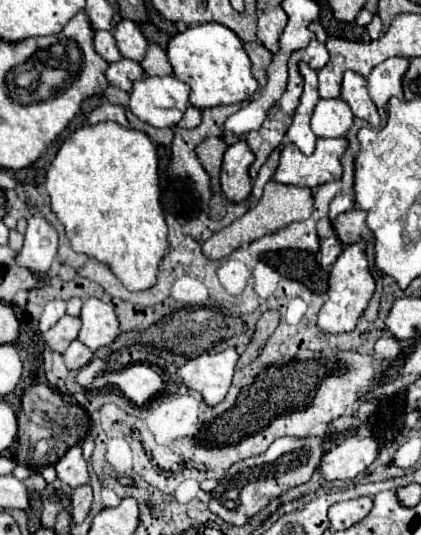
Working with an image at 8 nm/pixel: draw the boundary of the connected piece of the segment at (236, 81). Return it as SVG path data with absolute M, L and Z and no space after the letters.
M218 22L198 24L180 34L176 34L168 44L168 60L172 64L174 76L186 82L192 88L190 102L192 106L204 110L220 104L238 104L250 100L256 90L258 82L250 70L250 58L244 50L242 40L232 32L228 26Z

